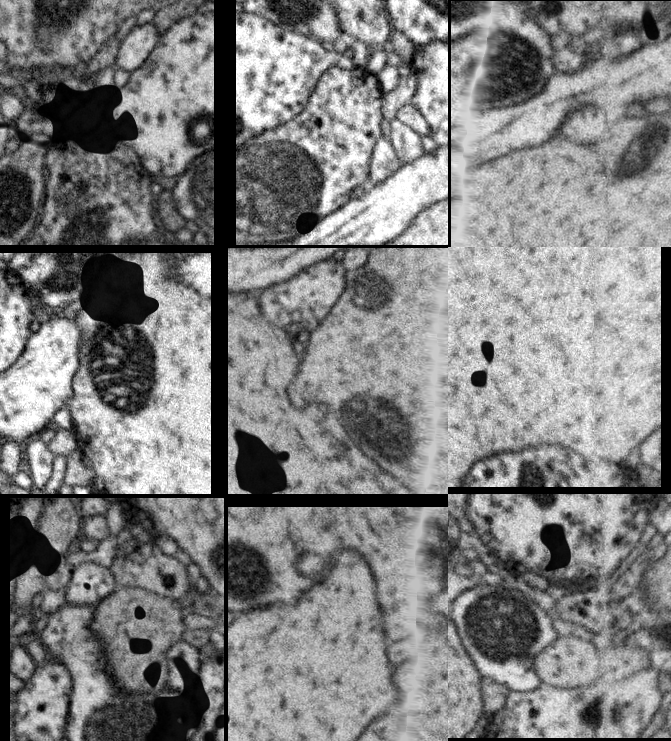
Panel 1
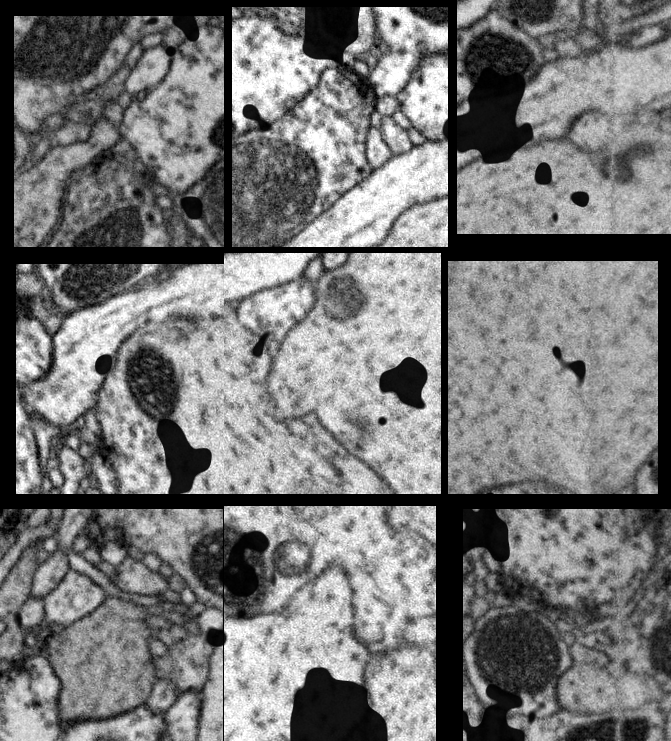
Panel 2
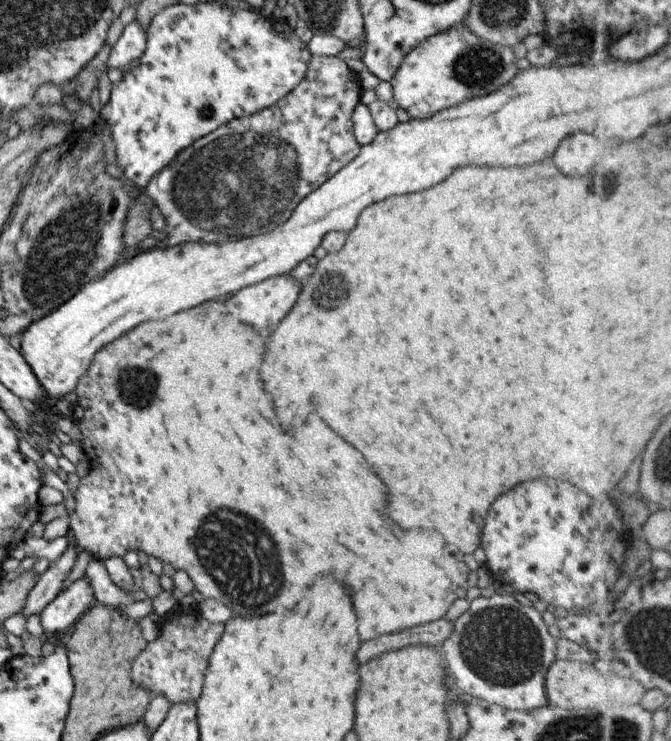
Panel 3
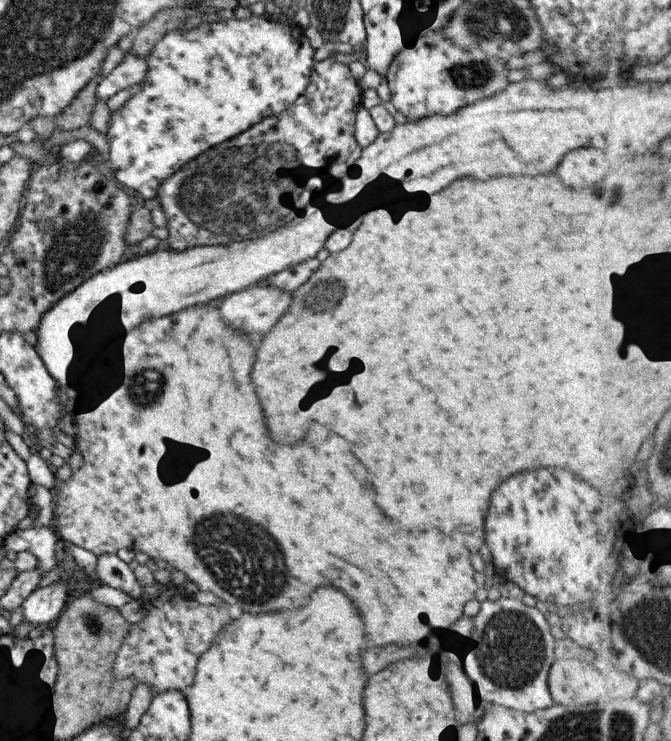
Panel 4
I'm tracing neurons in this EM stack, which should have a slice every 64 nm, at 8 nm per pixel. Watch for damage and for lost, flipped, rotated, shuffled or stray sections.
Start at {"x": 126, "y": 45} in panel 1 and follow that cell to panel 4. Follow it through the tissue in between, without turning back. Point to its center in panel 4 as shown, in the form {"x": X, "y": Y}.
{"x": 132, "y": 70}

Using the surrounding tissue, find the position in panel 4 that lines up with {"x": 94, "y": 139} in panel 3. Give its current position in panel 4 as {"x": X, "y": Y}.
{"x": 94, "y": 155}

